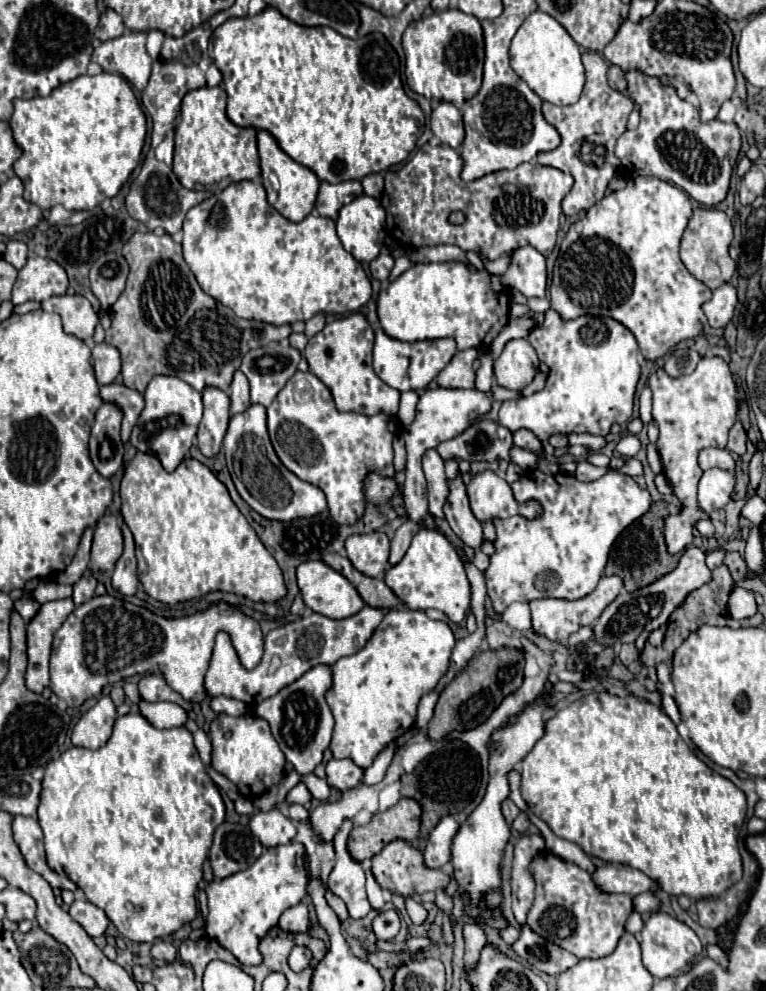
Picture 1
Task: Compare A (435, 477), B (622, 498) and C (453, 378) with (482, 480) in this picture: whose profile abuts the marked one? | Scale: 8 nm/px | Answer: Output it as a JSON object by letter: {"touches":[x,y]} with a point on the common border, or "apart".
{"A":"apart","B":{"touches":[513,495]},"C":"apart"}

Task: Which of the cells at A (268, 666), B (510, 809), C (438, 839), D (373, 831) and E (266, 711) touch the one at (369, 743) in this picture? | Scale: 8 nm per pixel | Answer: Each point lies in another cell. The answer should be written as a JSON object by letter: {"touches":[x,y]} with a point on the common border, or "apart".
{"A":{"touches":[365,642]},"B":"apart","C":"apart","D":"apart","E":{"touches":[329,706]}}

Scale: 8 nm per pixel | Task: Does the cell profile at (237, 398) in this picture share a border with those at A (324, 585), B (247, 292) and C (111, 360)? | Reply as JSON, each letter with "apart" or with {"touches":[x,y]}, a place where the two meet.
{"A":"apart","B":"apart","C":"apart"}

